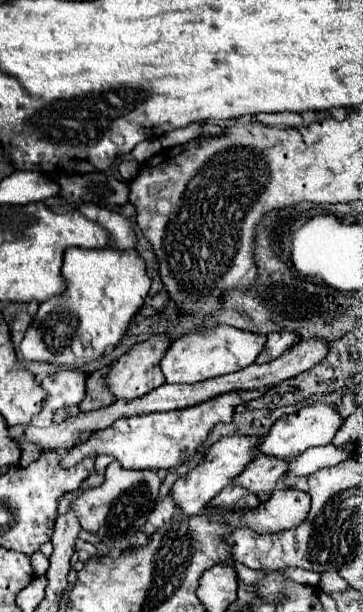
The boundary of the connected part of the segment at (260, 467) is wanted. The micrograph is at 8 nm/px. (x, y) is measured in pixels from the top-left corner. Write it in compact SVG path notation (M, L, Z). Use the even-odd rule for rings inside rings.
M261 455L259 459L251 461L243 473L239 473L231 485L243 487L251 493L271 493L275 483L285 475L287 471L287 461L277 461L275 457Z

